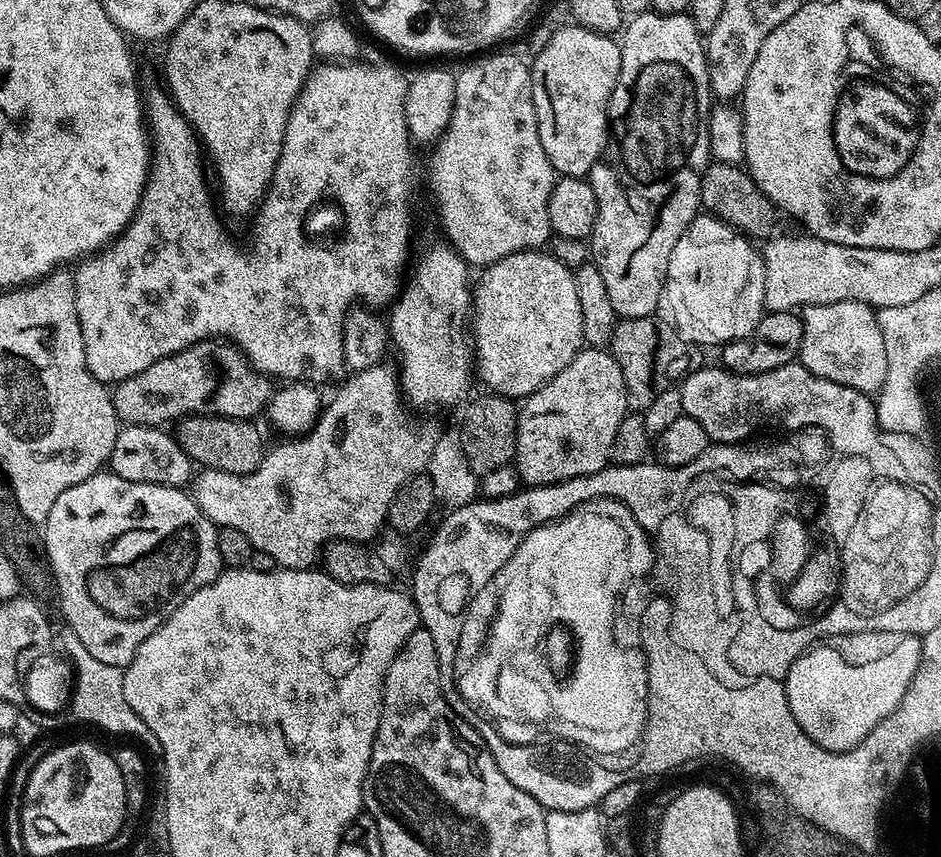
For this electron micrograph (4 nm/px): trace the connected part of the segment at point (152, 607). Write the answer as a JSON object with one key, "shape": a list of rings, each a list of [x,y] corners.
{"shape":[[[101,470],[96,475],[62,490],[58,494],[58,502],[54,502],[54,507],[50,509],[50,514],[43,522],[42,537],[44,540],[44,549],[48,555],[48,561],[52,568],[52,579],[54,581],[55,591],[60,591],[60,608],[64,611],[63,623],[78,634],[78,642],[98,658],[98,662],[106,662],[106,666],[114,666],[118,669],[125,669],[128,663],[134,658],[138,646],[162,626],[162,622],[171,612],[178,610],[194,590],[202,590],[214,578],[218,578],[222,571],[220,555],[218,554],[218,538],[216,537],[217,525],[202,514],[202,510],[193,502],[191,495],[183,487],[171,488],[161,484],[143,484],[142,482],[126,482],[126,478],[118,478],[110,470]]]}

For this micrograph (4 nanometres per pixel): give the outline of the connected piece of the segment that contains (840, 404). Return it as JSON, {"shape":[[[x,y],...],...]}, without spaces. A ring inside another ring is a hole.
{"shape":[[[799,362],[762,374],[738,374],[723,366],[715,367],[697,367],[684,377],[679,389],[684,415],[694,418],[706,430],[709,441],[717,445],[747,441],[763,428],[785,428],[788,434],[801,430],[819,430],[828,436],[844,432],[848,436],[848,447],[842,451],[845,457],[864,458],[860,456],[868,456],[881,447],[876,406],[867,392],[818,378]]]}

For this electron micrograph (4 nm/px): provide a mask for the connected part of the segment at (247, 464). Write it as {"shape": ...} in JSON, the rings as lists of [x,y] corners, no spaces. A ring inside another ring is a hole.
{"shape":[[[186,416],[175,425],[174,435],[177,442],[180,443],[180,448],[186,450],[193,465],[199,466],[201,469],[222,470],[226,474],[250,474],[254,470],[258,470],[258,466],[264,461],[266,451],[264,436],[254,425],[252,420],[231,420],[225,416]]]}

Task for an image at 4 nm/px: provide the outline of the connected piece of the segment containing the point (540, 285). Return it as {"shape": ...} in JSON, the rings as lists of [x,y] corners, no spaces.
{"shape":[[[544,250],[535,252],[515,252],[498,262],[489,264],[479,273],[480,281],[475,281],[474,295],[472,298],[472,314],[470,317],[470,335],[474,345],[474,368],[478,373],[478,380],[485,384],[489,393],[496,393],[509,398],[523,398],[531,392],[537,392],[554,374],[566,370],[569,362],[585,347],[582,334],[582,305],[578,302],[578,290],[576,289],[576,277],[573,269],[567,268],[562,262],[555,260],[551,254]]]}

